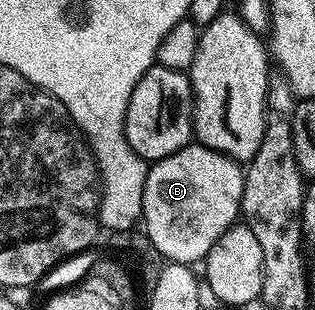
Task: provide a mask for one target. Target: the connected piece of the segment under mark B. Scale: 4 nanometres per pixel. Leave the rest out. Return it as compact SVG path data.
M193 141L189 146L171 153L167 157L156 160L147 173L147 181L143 185L143 209L141 217L145 236L159 249L162 260L169 263L188 265L200 264L209 254L211 245L223 237L228 227L238 222L241 212L245 172L242 164L210 147L202 147Z

